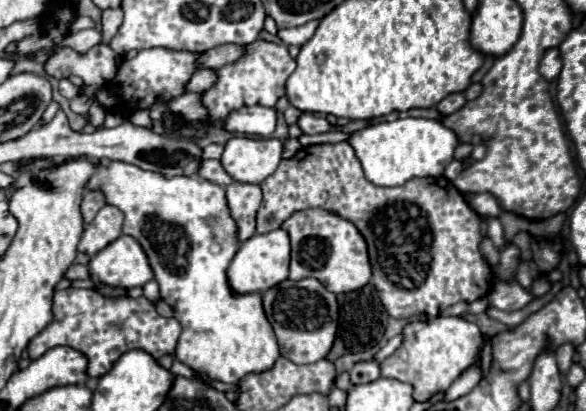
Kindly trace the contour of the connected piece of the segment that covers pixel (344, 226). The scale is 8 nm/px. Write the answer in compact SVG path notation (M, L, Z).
M308 208L306 212L296 212L294 216L290 216L290 220L282 224L282 228L290 234L292 242L290 280L316 278L334 294L352 292L368 284L372 270L368 262L366 242L348 220L322 208Z

